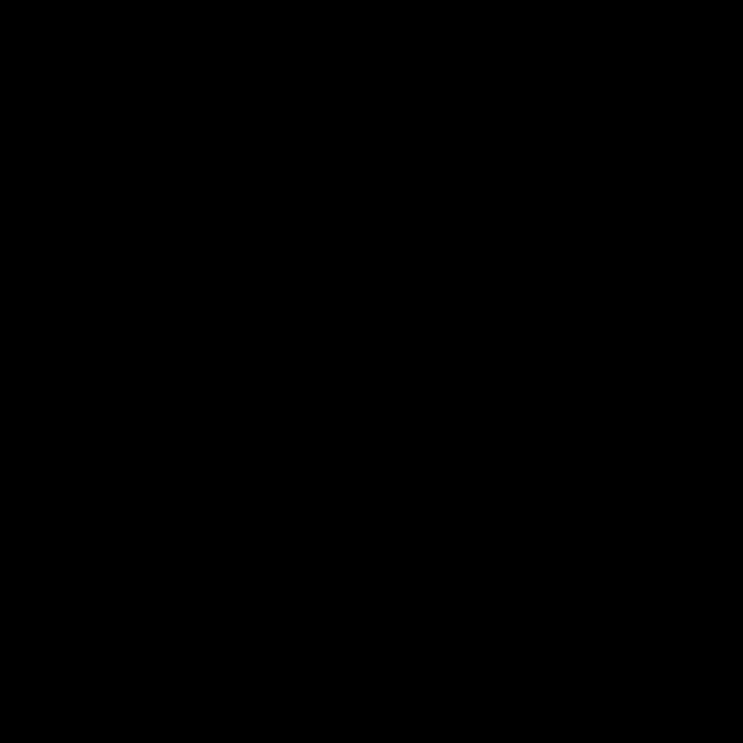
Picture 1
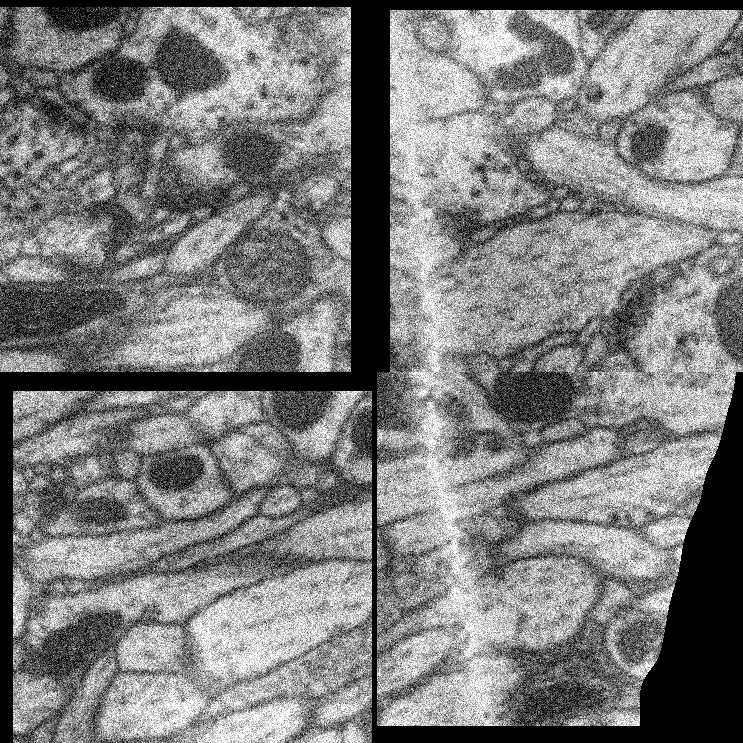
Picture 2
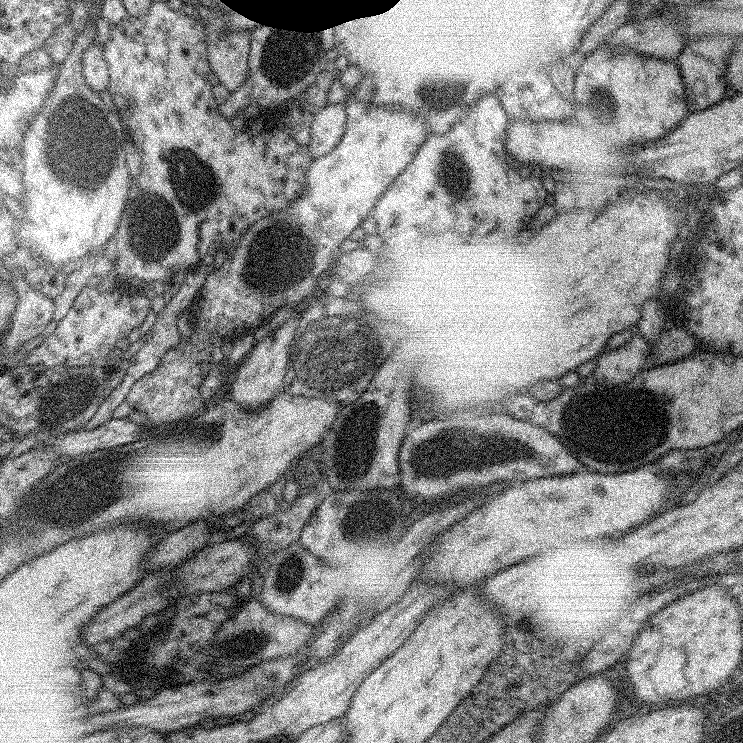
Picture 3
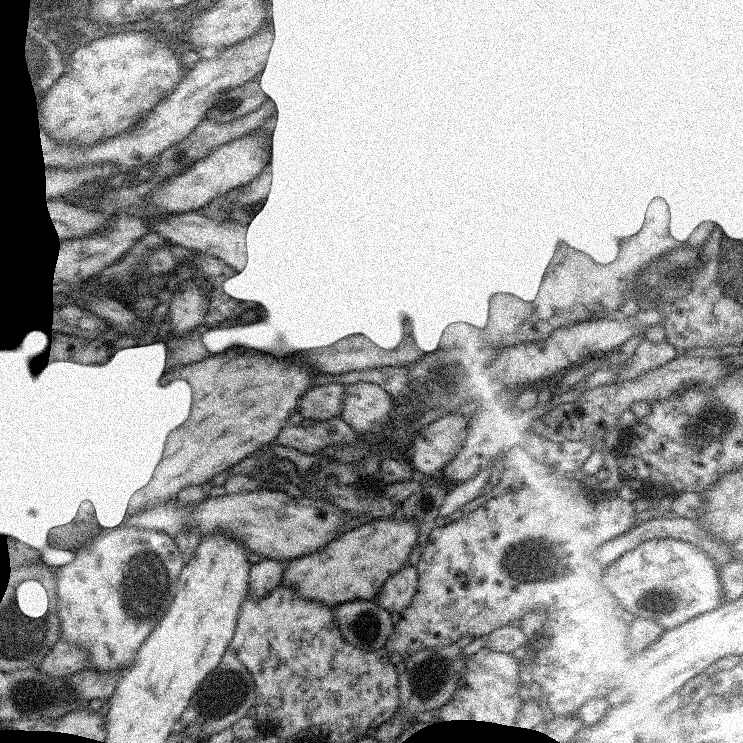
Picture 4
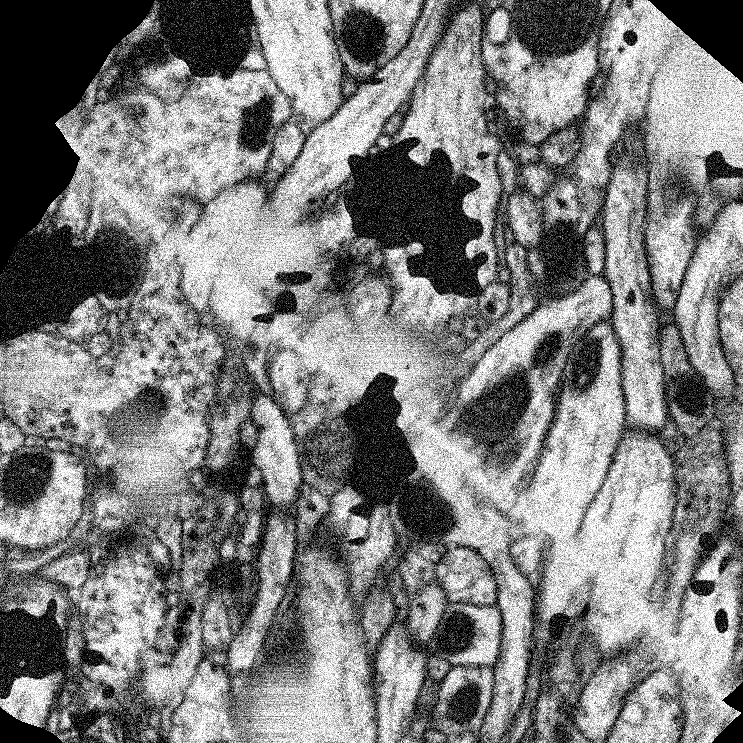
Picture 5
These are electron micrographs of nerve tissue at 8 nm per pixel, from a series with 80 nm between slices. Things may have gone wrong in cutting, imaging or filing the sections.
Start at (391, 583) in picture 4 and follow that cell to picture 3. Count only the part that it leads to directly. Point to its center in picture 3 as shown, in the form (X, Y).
(327, 126)

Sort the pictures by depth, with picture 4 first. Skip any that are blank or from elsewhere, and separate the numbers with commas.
4, 5, 2, 3

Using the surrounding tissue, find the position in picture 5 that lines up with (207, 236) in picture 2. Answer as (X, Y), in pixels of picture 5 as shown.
(282, 486)

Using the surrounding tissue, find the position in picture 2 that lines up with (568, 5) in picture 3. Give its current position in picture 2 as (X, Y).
(646, 56)

